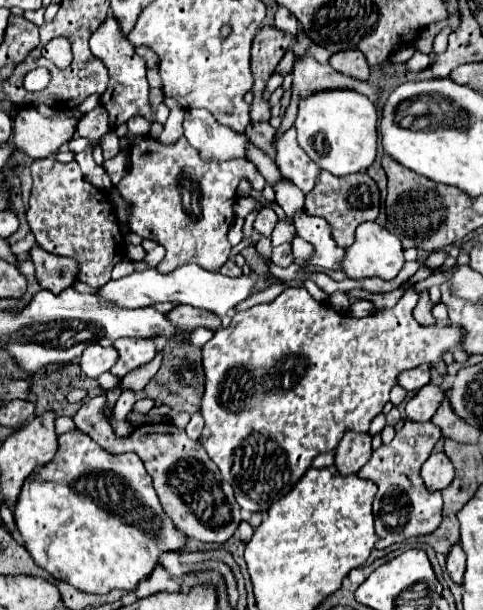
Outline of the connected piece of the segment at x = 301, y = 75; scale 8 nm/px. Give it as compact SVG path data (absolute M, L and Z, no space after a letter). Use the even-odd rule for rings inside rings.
M295 59L295 67L293 67L293 97L291 97L291 105L287 107L287 111L297 113L297 105L299 99L303 99L303 95L313 95L315 91L333 91L333 89L353 89L359 91L361 95L367 95L373 103L379 99L379 89L373 85L367 85L365 81L357 81L351 77L345 77L341 73L337 73L333 67L329 65L321 65L315 63L315 59Z

